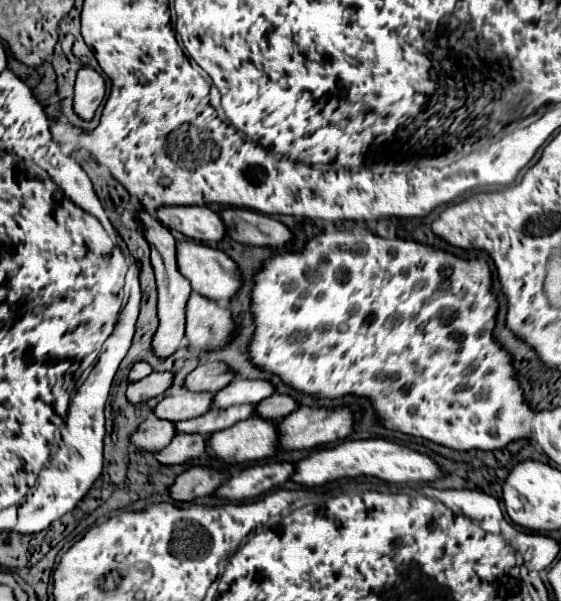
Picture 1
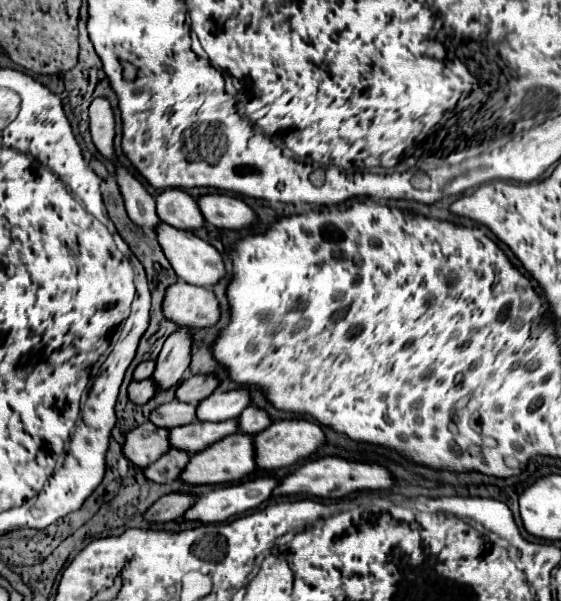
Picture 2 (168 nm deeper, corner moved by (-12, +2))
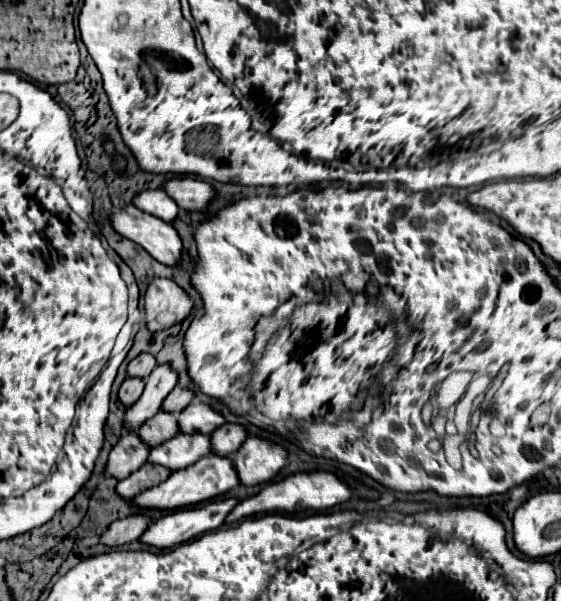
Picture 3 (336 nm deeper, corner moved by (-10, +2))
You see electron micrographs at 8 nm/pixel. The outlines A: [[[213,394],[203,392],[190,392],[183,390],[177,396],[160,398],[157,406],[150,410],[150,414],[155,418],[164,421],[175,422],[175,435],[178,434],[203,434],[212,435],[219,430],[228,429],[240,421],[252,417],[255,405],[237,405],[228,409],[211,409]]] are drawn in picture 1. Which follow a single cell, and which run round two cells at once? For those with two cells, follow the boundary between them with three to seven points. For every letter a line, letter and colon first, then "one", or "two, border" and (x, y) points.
A: two, border (211, 409), (195, 417), (179, 420), (175, 423)

